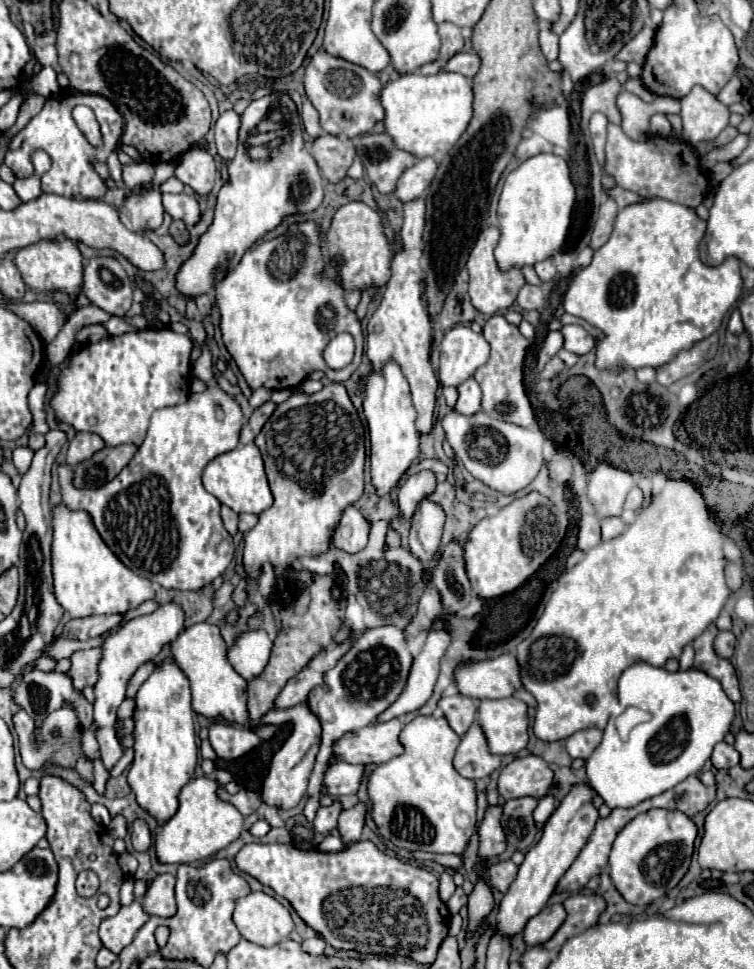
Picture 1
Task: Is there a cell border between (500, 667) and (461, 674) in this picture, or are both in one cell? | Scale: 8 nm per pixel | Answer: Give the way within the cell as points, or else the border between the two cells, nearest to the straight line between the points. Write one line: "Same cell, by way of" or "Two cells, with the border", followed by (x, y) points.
Same cell, by way of (487, 667)

